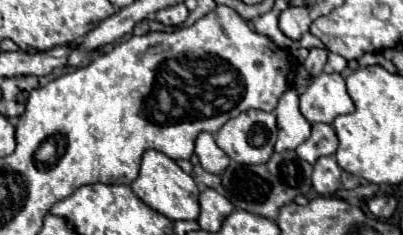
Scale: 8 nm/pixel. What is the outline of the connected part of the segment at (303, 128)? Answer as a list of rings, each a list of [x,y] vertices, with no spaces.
[[[287,90],[279,98],[275,116],[277,116],[277,128],[279,128],[275,152],[295,150],[311,134],[311,124],[299,112],[299,96],[295,90]]]

